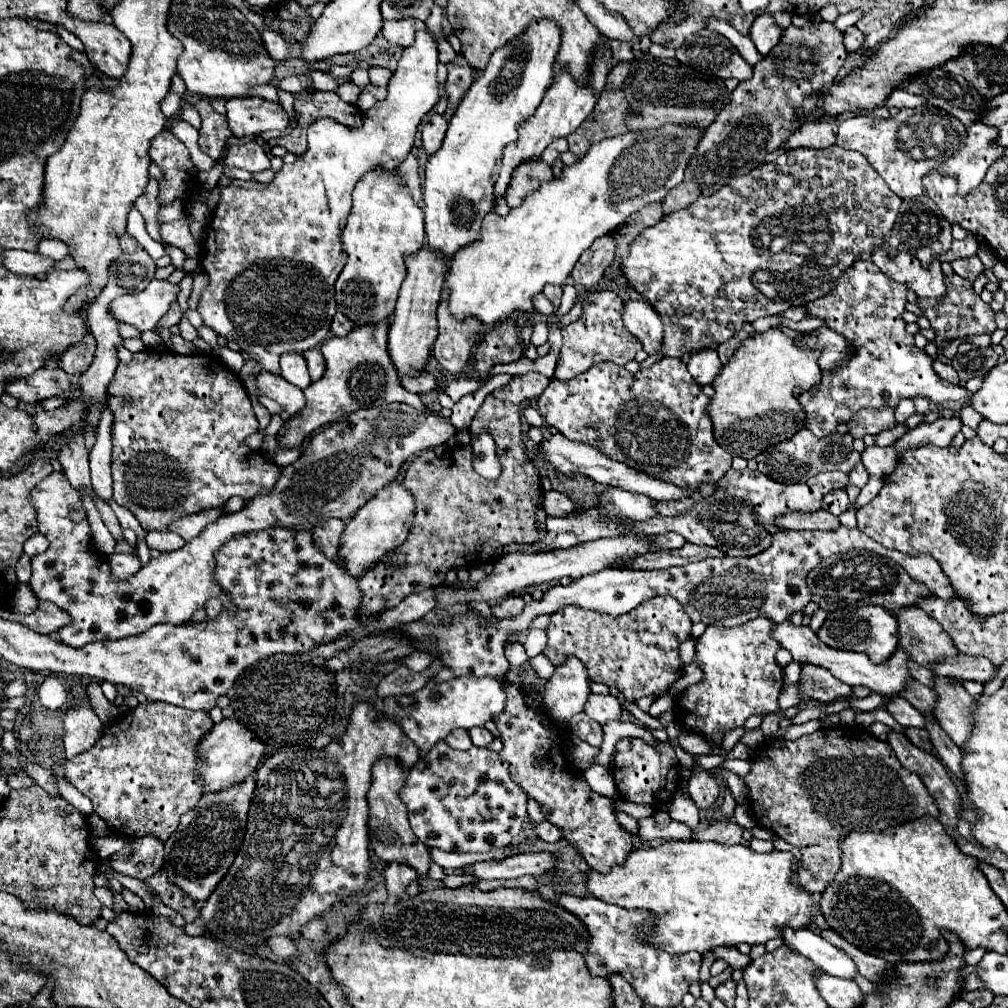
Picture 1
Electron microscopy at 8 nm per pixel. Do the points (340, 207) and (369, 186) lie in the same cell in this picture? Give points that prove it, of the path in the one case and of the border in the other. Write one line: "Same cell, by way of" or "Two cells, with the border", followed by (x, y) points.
Two cells, with the border (346, 262), (347, 253), (343, 248), (341, 234), (351, 211), (354, 187), (362, 180), (364, 175), (379, 168), (388, 171), (397, 170)

